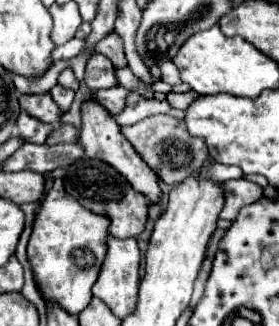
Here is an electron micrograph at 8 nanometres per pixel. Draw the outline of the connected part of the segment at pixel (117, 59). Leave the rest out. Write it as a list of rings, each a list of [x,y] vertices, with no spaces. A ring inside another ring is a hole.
[[[111,33],[107,35],[105,39],[101,39],[97,45],[95,45],[95,53],[101,53],[105,55],[115,69],[123,69],[127,67],[127,59],[125,59],[125,53],[123,53],[123,41],[119,39],[119,35]]]

